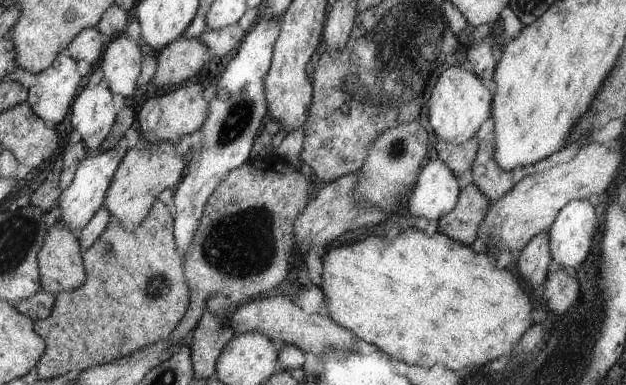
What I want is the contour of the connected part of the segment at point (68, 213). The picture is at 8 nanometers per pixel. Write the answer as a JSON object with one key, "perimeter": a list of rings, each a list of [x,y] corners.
{"perimeter":[[[124,137],[112,150],[100,151],[96,158],[87,156],[80,161],[71,185],[66,187],[59,197],[58,207],[61,207],[62,213],[61,224],[77,234],[90,223],[105,204],[106,193],[113,183],[114,176],[117,175],[118,168],[121,167],[122,160],[125,159],[126,152],[127,140]]]}

